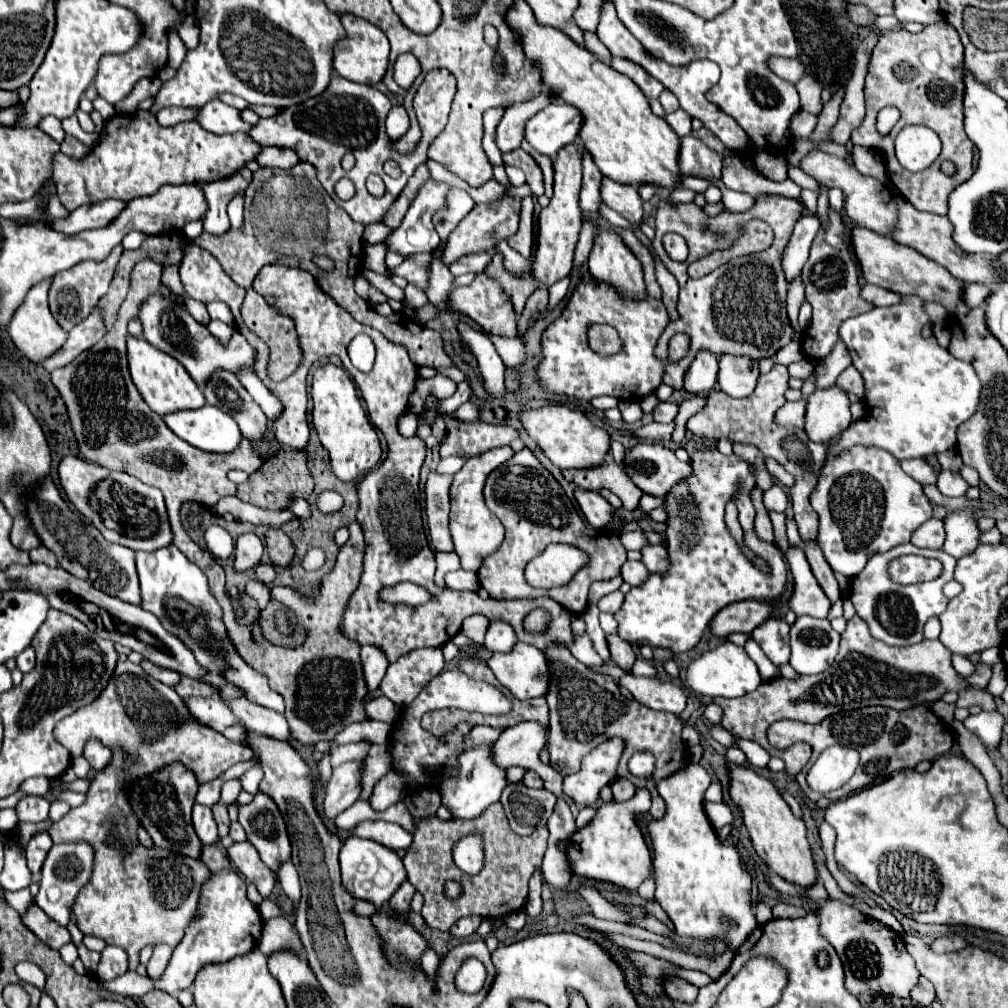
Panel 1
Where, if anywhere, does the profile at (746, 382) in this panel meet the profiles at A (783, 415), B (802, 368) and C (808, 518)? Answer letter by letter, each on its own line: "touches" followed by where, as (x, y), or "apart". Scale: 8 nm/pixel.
A: apart
B: apart
C: touches (744, 396)

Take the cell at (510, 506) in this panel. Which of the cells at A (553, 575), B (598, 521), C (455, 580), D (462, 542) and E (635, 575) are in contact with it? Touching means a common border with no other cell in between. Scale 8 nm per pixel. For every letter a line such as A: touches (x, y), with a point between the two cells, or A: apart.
A: touches (542, 552)
B: touches (592, 527)
C: touches (477, 579)
D: touches (492, 512)
E: touches (621, 567)

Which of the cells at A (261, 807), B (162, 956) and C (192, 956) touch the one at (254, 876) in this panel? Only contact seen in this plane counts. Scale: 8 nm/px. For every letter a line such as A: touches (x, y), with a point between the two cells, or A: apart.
A: touches (260, 856)
B: apart
C: touches (240, 874)

